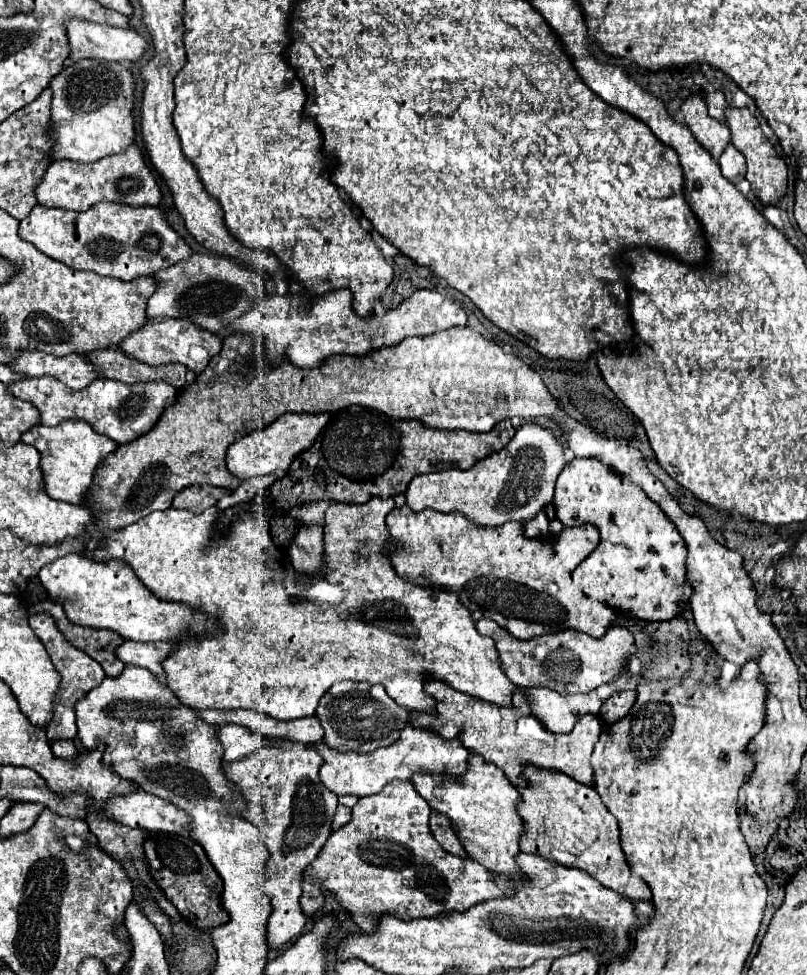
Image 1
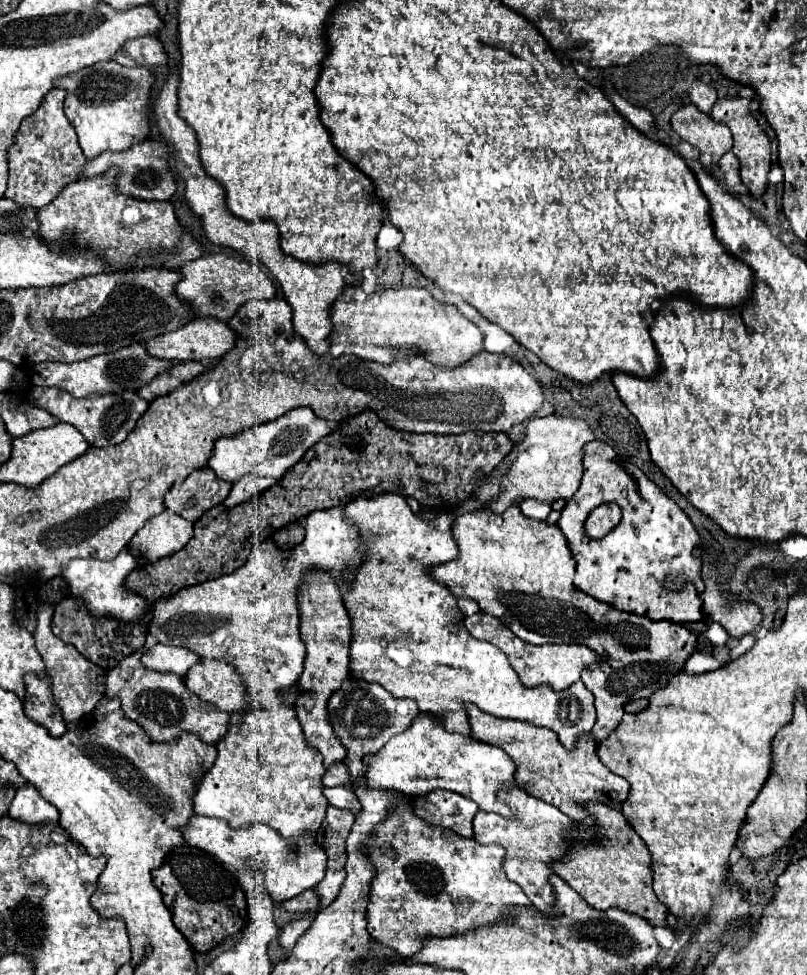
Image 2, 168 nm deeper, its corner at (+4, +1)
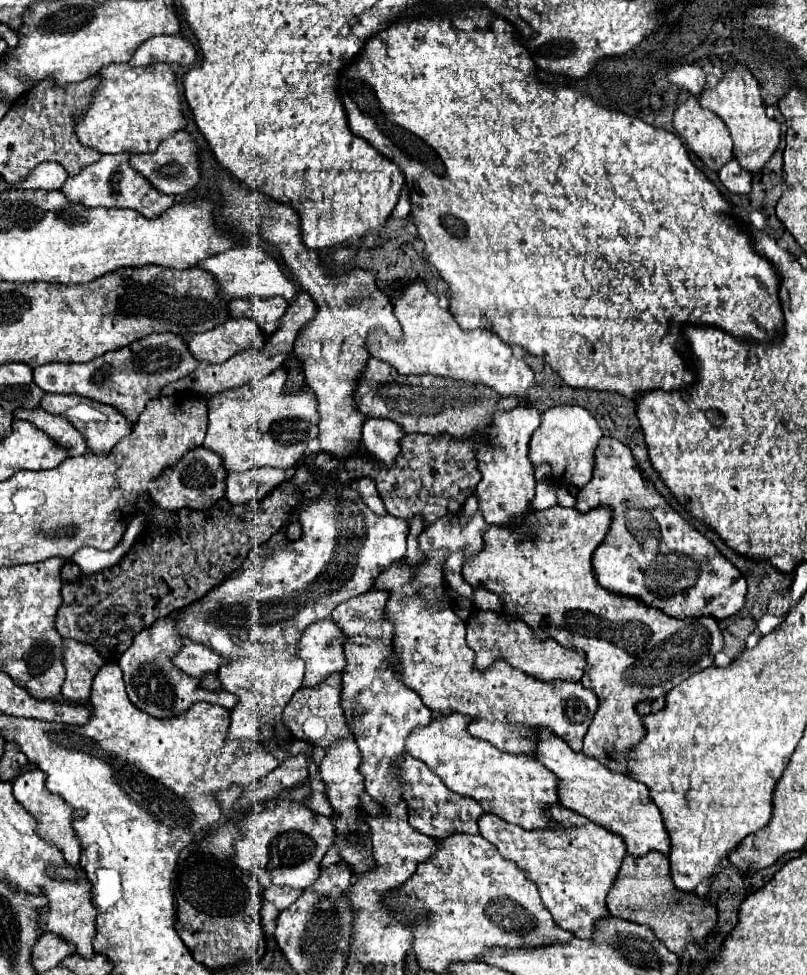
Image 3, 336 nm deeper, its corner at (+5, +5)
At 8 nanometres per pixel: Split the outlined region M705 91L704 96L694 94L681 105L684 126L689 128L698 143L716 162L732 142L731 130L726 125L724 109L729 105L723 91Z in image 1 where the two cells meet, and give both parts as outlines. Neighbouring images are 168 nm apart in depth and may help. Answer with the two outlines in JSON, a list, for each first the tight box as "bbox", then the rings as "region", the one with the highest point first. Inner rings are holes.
[{"bbox":[703,90,729,122],"region":[[[710,90],[705,91],[703,96],[709,115],[717,121],[726,122],[724,109],[729,105],[728,95],[726,95],[725,101],[723,91],[713,91],[713,93],[709,92]]]},{"bbox":[680,94,732,162],"region":[[[697,94],[688,97],[680,110],[683,113],[684,126],[689,128],[698,143],[711,154],[711,158],[718,162],[727,145],[732,142],[731,130],[726,122],[713,119],[704,98]]]}]

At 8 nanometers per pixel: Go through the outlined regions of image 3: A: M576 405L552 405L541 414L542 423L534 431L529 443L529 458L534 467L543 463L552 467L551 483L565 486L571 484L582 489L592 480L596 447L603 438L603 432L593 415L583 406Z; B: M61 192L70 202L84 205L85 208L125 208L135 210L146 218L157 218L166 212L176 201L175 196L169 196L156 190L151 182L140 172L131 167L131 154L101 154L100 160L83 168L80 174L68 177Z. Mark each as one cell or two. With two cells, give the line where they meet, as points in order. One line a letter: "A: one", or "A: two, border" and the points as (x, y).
A: one
B: one

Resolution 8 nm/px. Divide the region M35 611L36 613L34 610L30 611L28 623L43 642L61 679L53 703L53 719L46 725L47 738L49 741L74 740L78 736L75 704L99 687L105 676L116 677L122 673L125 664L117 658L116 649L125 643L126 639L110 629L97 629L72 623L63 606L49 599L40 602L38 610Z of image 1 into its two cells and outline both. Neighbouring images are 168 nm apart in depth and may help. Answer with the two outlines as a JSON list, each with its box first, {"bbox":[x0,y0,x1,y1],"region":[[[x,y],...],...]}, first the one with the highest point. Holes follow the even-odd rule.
[{"bbox":[38,600,125,677],"region":[[[46,600],[38,604],[40,612],[50,613],[59,632],[69,643],[83,651],[88,657],[101,665],[106,676],[116,677],[121,674],[125,664],[117,658],[116,649],[125,643],[125,638],[110,629],[97,629],[72,623],[61,604]]]},{"bbox":[28,610,106,741],"region":[[[34,610],[30,611],[28,623],[33,632],[43,642],[43,646],[45,646],[45,650],[51,656],[53,666],[57,668],[61,679],[59,688],[57,688],[55,702],[53,703],[53,719],[50,719],[48,725],[46,725],[47,738],[49,741],[74,740],[78,736],[75,704],[78,703],[78,700],[84,699],[90,691],[99,687],[106,674],[101,665],[96,663],[94,659],[74,647],[72,643],[69,643],[69,640],[59,632],[56,622],[50,613],[35,611],[36,613],[34,613]]]}]

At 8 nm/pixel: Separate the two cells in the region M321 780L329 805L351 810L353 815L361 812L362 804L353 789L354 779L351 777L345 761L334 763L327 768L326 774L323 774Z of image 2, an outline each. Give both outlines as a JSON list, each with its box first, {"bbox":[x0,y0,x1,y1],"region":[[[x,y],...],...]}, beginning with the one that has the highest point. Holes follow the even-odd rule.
[{"bbox":[321,762,354,787],"region":[[[346,762],[334,763],[326,769],[326,774],[321,777],[324,787],[353,787],[354,779],[349,773]]]},{"bbox":[324,787,362,815],"region":[[[324,787],[324,793],[329,805],[351,810],[353,815],[358,815],[361,812],[362,804],[359,802],[353,787]]]}]

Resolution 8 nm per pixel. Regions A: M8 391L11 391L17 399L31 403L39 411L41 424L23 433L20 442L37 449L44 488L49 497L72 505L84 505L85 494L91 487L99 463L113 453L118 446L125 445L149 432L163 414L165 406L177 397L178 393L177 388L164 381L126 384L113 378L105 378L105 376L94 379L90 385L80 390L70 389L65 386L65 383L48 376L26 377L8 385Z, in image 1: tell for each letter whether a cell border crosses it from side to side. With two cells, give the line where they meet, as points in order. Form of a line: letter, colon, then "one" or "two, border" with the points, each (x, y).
A: two, border (41, 424), (55, 425), (66, 419), (83, 420), (96, 432), (108, 436), (118, 445)

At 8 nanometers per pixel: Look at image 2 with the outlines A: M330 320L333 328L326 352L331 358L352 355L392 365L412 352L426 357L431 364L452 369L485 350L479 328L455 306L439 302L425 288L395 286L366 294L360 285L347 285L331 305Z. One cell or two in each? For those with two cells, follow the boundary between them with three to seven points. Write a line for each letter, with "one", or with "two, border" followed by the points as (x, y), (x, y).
A: one

